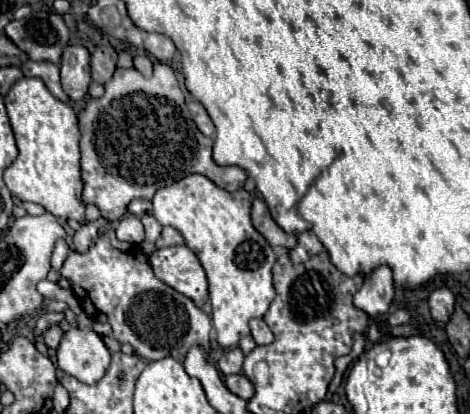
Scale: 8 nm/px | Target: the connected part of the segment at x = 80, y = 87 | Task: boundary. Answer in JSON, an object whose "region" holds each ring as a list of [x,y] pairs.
{"region":[[[67,45],[63,49],[61,83],[65,93],[75,101],[87,95],[91,73],[89,73],[89,51],[83,45]]]}

